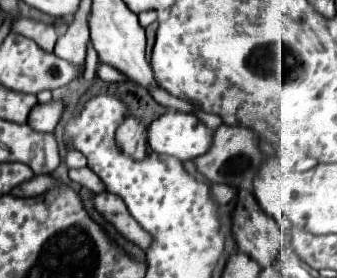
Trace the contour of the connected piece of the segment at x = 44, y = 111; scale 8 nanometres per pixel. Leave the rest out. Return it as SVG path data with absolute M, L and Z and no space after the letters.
M51 99L49 103L37 103L29 113L29 125L35 131L53 131L63 115L65 101L63 99Z

